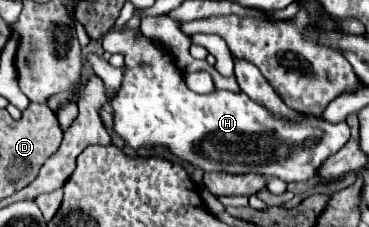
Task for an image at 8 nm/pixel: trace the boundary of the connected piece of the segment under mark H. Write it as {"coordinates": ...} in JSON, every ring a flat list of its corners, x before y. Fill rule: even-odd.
{"coordinates":[[110,30,104,38,102,38,102,46,106,52,110,54,122,54,124,56,124,76,122,76,122,86,116,92,116,96,112,98,112,108,114,108,114,130,116,134,132,148,132,150,156,150,156,148,166,148,170,154,174,154,176,158,192,164,194,168,200,168,204,172,226,172,226,174,262,174,262,176,274,176,280,178,284,182,304,182,312,176,316,176,316,170,320,166,320,162,324,162,324,158,328,158,328,154,336,154,336,150,340,150,340,146,344,146,344,142,348,142,350,132,346,130,346,122,326,122,322,116,304,116,302,120,294,120,288,122,284,118,274,116,270,110,266,110,266,106,262,106,260,102,248,98,244,92,230,92,230,90,214,90,210,94,196,94,192,92,186,82,184,82,184,74,182,70,174,64,174,60,170,58,168,50,164,46,154,44,152,38,146,38,140,30]]}

